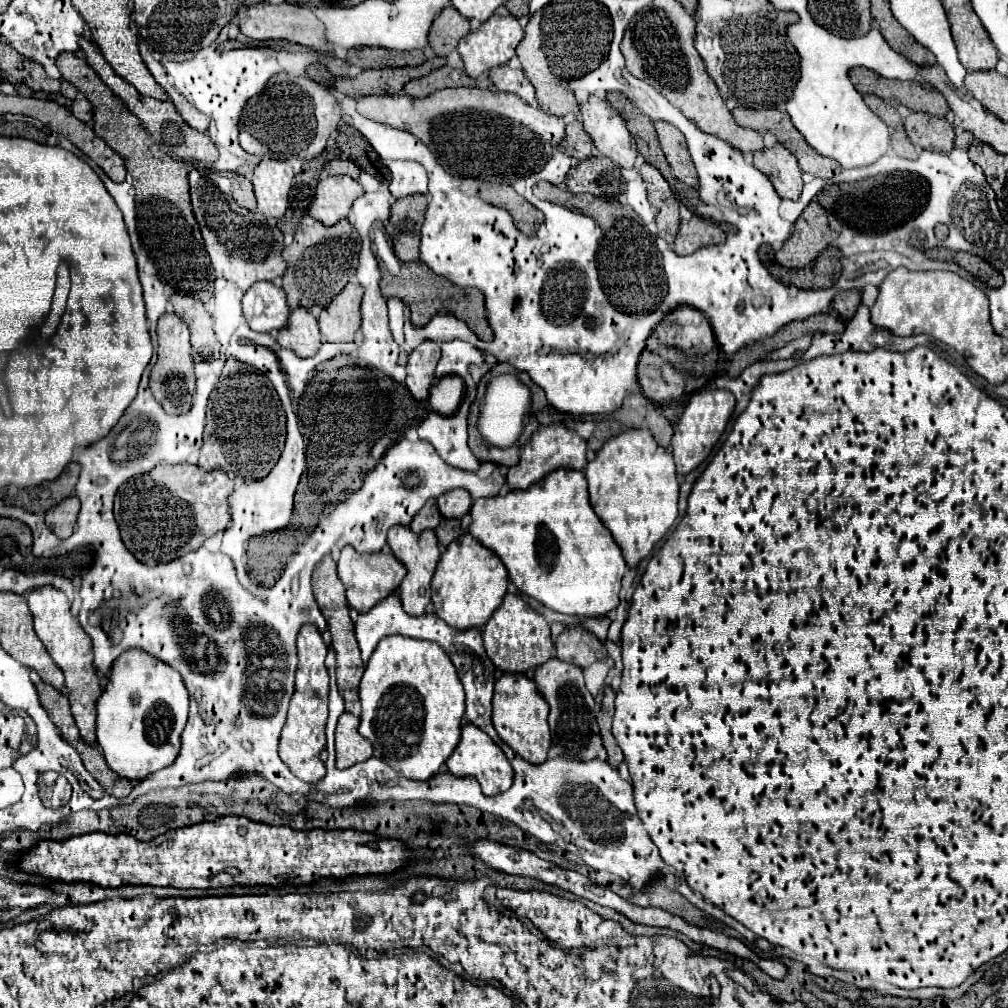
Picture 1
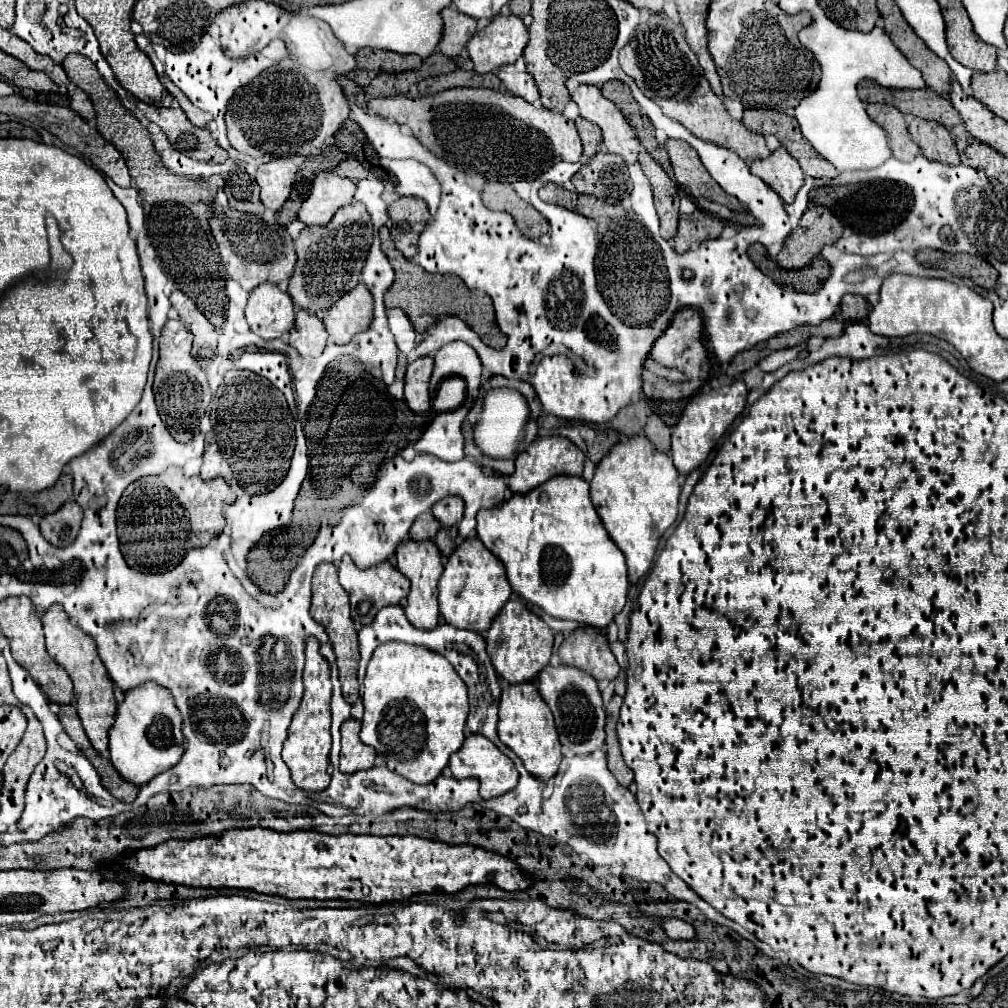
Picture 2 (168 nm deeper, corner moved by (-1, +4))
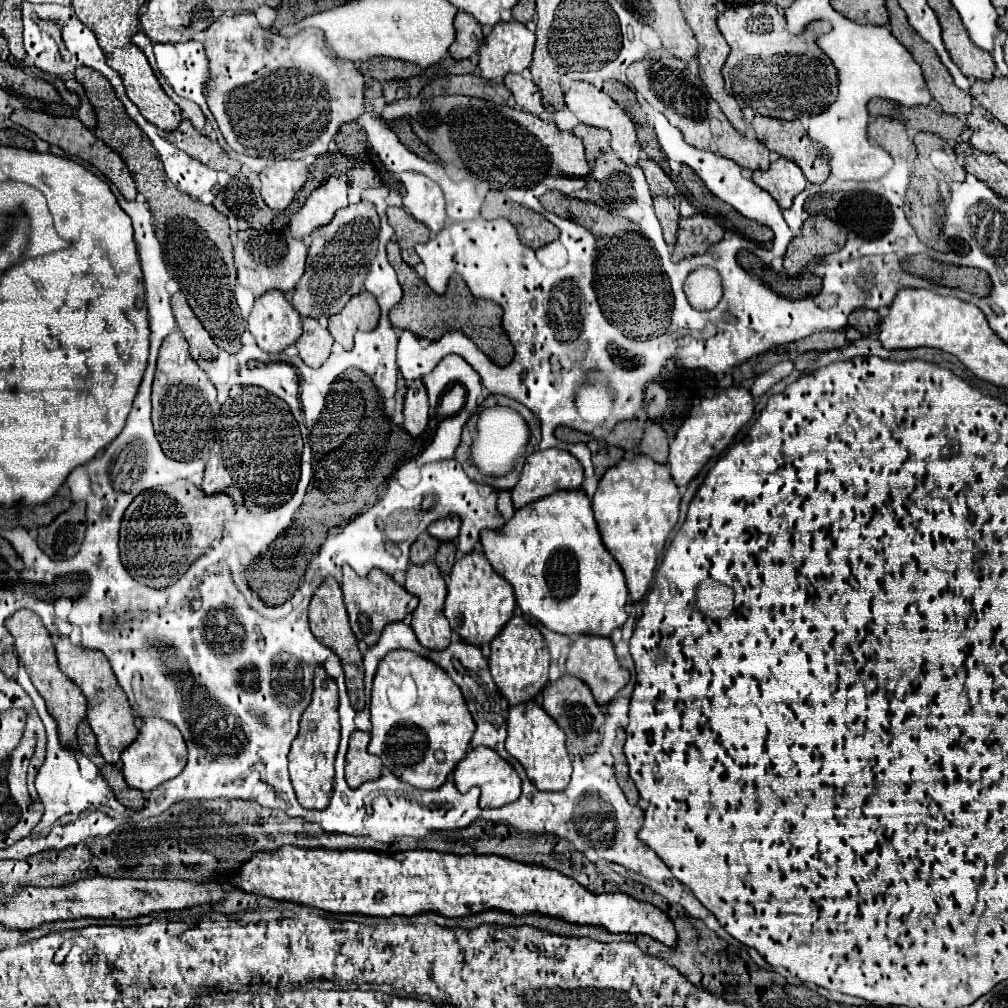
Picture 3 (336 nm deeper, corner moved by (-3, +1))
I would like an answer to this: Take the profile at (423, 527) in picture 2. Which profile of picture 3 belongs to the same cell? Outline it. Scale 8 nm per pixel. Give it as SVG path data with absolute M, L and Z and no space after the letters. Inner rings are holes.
M424 531L424 533L418 537L418 541L412 545L412 549L410 549L410 563L414 563L414 565L424 565L426 561L432 561L438 545L440 545L440 543L438 543L436 539L432 539L432 537L428 535L428 531Z

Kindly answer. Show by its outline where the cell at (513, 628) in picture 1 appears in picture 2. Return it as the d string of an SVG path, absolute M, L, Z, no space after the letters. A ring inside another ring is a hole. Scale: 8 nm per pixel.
M512 598L504 604L500 614L494 618L490 630L486 632L486 651L496 672L510 684L522 684L532 680L550 660L552 654L552 630L548 624L532 614L522 600Z

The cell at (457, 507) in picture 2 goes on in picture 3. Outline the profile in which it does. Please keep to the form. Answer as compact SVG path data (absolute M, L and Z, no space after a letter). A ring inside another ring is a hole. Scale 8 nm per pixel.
M450 515L450 517L446 517L446 519L440 519L440 521L432 523L432 525L428 527L428 533L430 533L434 539L438 539L438 541L454 541L454 539L458 537L460 525L462 525L462 521L456 519L456 515L454 515L454 517Z

